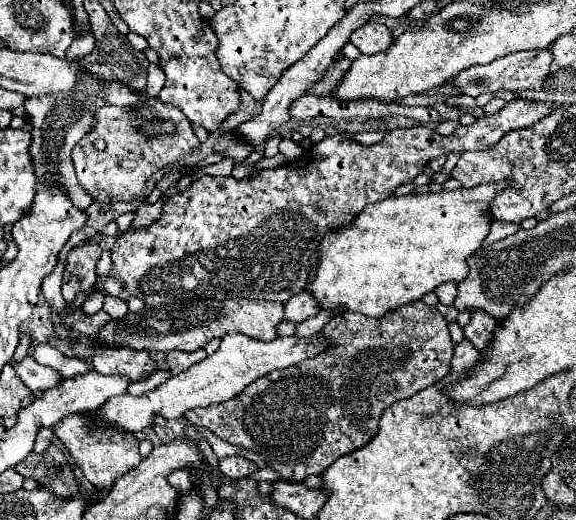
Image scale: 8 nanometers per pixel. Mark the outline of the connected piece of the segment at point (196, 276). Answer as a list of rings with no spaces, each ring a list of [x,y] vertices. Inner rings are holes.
[[[517,99],[505,103],[505,107],[493,115],[479,117],[469,127],[457,127],[449,137],[439,135],[427,127],[411,129],[393,129],[383,141],[375,145],[363,145],[343,135],[325,137],[321,143],[309,147],[303,157],[293,163],[285,163],[277,169],[259,171],[251,179],[235,177],[201,177],[193,181],[187,191],[173,195],[161,217],[145,229],[127,231],[117,237],[117,243],[111,249],[113,271],[105,279],[97,279],[95,289],[103,287],[105,295],[117,295],[121,299],[139,297],[147,305],[161,305],[185,299],[265,299],[271,303],[287,303],[295,293],[301,293],[311,277],[309,259],[315,255],[315,249],[329,227],[341,227],[357,217],[365,205],[383,201],[393,195],[395,187],[409,183],[417,177],[423,167],[439,157],[449,155],[451,151],[481,151],[495,145],[507,131],[531,127],[541,121],[555,109],[559,103],[553,101],[535,101],[535,99]]]

